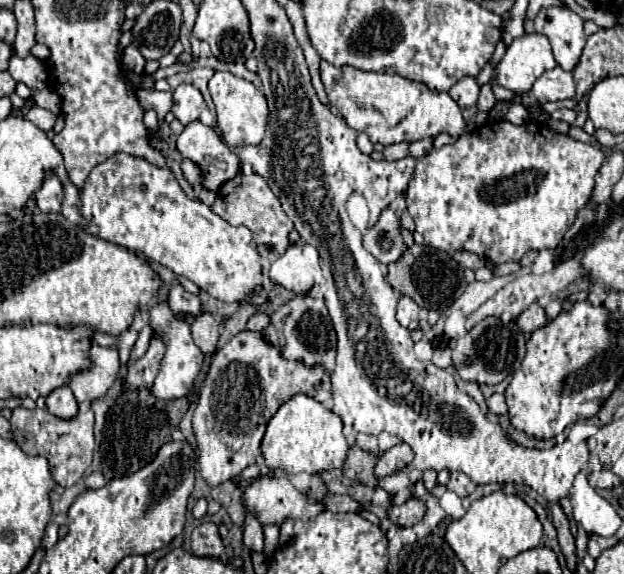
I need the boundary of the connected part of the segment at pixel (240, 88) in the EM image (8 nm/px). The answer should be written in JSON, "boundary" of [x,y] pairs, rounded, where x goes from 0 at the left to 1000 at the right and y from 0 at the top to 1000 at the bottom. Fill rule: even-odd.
{"boundary":[[[346,125],[333,143],[333,155],[346,181],[349,220],[356,226],[359,247],[369,258],[417,251],[426,230],[426,213],[429,213],[429,185],[426,185],[423,164],[404,143],[381,136],[369,125]]]}

